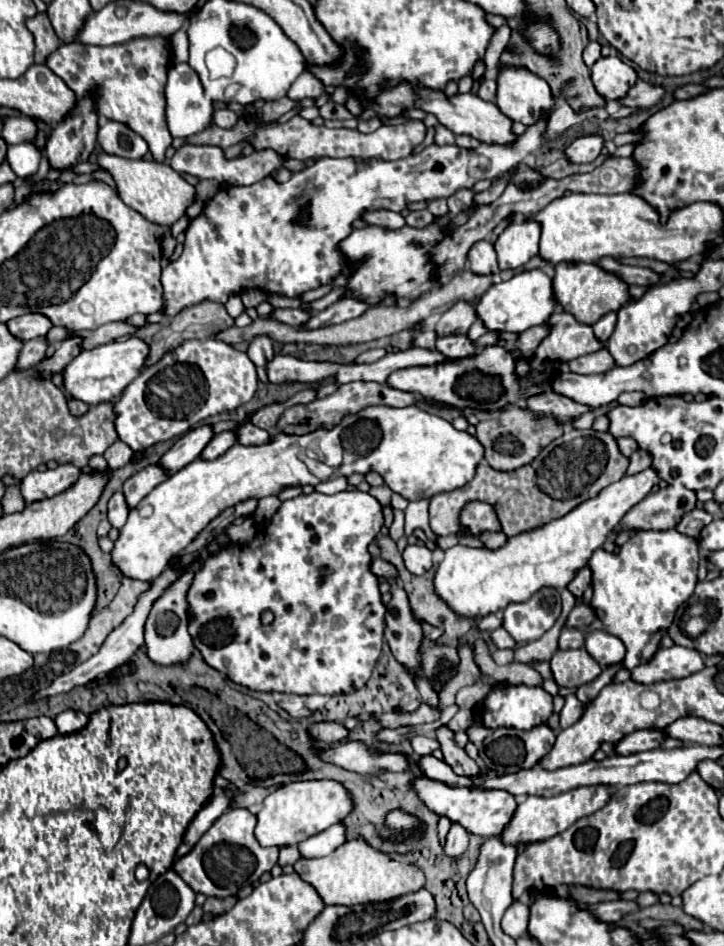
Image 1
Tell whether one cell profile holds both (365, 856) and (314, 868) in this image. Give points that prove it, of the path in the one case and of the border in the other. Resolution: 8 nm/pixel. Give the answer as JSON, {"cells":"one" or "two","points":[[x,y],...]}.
{"cells":"one","points":[[340,872]]}

